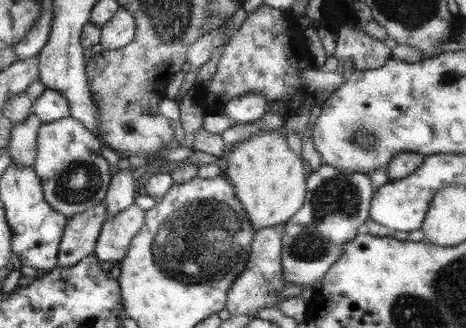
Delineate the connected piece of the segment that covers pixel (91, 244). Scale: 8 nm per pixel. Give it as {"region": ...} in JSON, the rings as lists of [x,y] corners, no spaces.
{"region":[[[97,205],[85,213],[77,214],[68,218],[68,224],[60,245],[59,252],[59,266],[73,267],[77,265],[82,259],[91,255],[96,250],[97,242],[101,237],[101,232],[105,222],[110,219],[110,215],[105,213],[107,205]]]}

